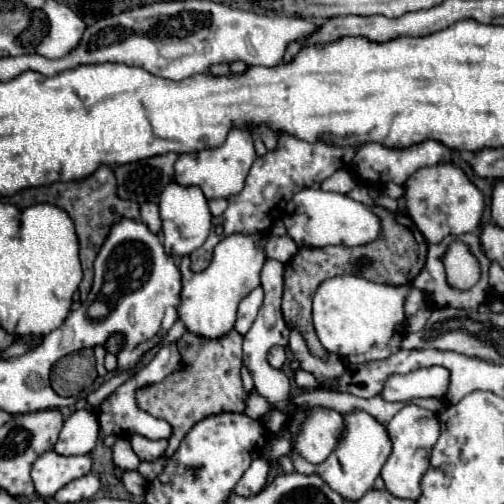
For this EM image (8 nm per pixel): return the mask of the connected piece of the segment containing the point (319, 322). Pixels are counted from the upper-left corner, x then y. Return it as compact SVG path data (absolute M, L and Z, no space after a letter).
M337 275L323 281L313 297L313 325L321 345L347 363L387 359L401 349L405 333L405 299L411 285L373 283L357 275Z

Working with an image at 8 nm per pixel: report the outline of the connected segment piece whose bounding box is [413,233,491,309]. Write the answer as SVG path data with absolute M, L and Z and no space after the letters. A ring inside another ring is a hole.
M463 233L463 235L449 235L447 239L443 239L443 243L437 243L437 245L429 245L429 253L427 253L427 263L425 263L425 267L421 269L421 273L413 279L413 287L417 287L417 289L421 289L427 297L429 297L429 303L431 303L431 307L459 307L459 309L475 309L475 307L479 307L485 299L487 299L487 295L489 295L489 281L487 281L487 271L489 271L489 265L491 265L491 261L485 257L485 253L481 251L481 243L479 243L479 237L475 235L475 233ZM451 241L463 241L463 243L467 243L469 247L471 247L471 251L473 251L473 255L479 259L479 263L481 263L481 279L479 279L479 283L473 287L473 289L469 289L469 291L457 291L457 289L453 289L453 287L449 287L447 285L447 281L445 281L445 267L443 267L443 253L445 253L445 249L447 249L447 245L451 243Z

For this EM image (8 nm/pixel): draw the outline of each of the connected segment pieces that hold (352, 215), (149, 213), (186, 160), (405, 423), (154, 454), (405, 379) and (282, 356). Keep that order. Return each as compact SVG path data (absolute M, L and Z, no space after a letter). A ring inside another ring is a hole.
M303 189L295 193L281 215L287 235L299 245L299 247L327 247L327 245L363 245L369 241L375 241L379 237L381 225L379 217L371 213L369 207L349 199L341 193L327 193L321 189Z
M143 203L141 205L141 221L153 231L159 233L161 219L159 219L159 207L155 203Z
M233 127L221 147L201 149L197 153L181 153L175 163L175 181L181 185L197 185L207 199L229 197L243 189L243 179L251 169L257 153L253 149L253 137L245 127Z
M405 405L387 425L389 437L393 441L393 453L389 455L387 463L381 469L381 477L385 481L385 489L399 497L399 499L417 499L421 495L419 491L419 479L423 471L429 467L429 455L439 439L439 421L433 411L421 409L417 405Z
M131 435L129 441L131 441L131 447L139 455L141 461L153 461L153 459L161 457L167 449L167 439L153 441L153 439L147 439L141 435Z
M433 365L405 375L391 375L381 391L385 401L409 401L413 397L443 399L449 389L449 371Z
M271 347L269 355L267 355L267 361L269 361L269 365L271 365L271 367L281 369L281 367L283 367L283 363L285 363L285 359L287 359L287 353L285 353L285 349L283 349L283 347Z

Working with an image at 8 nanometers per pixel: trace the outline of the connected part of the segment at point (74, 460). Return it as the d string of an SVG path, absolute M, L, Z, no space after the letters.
M45 451L31 467L35 491L41 497L53 497L69 481L83 477L91 471L91 455L59 455L57 451Z

